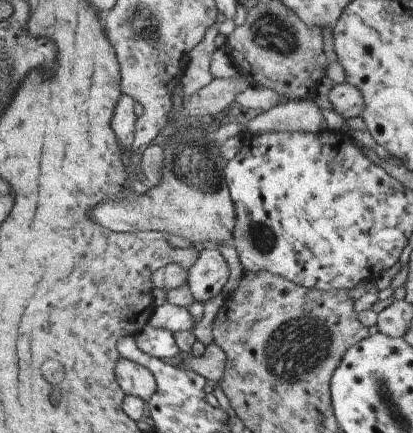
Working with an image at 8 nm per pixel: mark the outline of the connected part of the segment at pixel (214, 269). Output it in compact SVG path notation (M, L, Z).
M207 246L188 273L189 290L195 300L203 304L222 293L230 270L221 253L215 247Z

